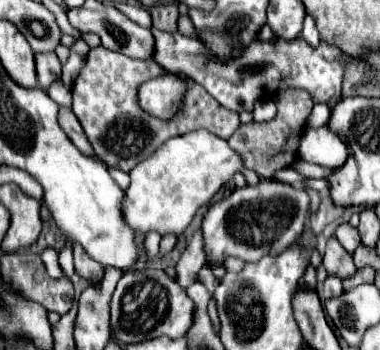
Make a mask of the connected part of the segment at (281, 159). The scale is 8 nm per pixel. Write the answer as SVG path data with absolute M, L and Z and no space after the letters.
M282 89L276 95L276 107L278 113L274 119L266 123L246 123L240 125L238 131L228 139L230 147L238 151L246 163L248 169L256 171L260 177L274 177L276 171L290 167L298 159L298 143L306 127L306 119L314 107L312 95L304 89Z

